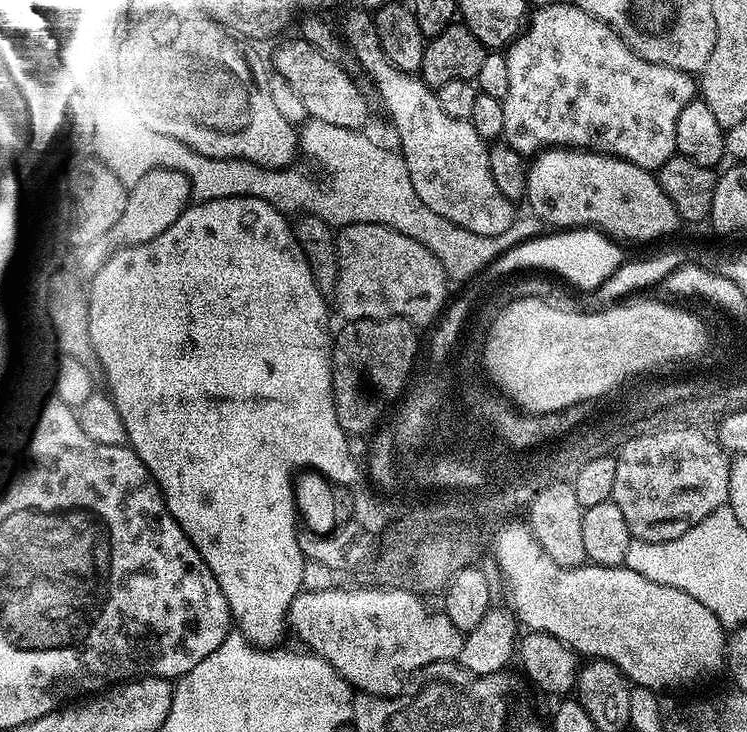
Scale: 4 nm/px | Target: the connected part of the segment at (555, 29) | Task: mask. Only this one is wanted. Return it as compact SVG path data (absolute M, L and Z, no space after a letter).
M571 2L564 4L544 4L540 9L531 13L530 19L523 32L516 37L506 50L508 61L506 66L510 70L510 91L504 101L504 135L503 143L508 144L515 152L525 158L535 157L536 153L545 148L574 148L577 150L591 150L603 152L605 156L616 156L619 160L629 160L640 168L659 170L670 157L677 155L676 135L678 134L678 114L686 110L689 102L697 99L698 80L693 73L674 70L670 66L662 66L642 58L624 39L606 22L594 18L594 14L586 14Z

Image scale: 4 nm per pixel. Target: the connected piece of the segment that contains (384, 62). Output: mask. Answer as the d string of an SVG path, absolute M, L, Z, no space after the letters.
M360 12L345 22L342 32L363 75L368 75L376 83L392 115L392 124L400 135L398 148L408 164L418 196L430 206L430 210L434 210L434 214L474 234L497 236L510 230L514 204L504 197L502 190L498 190L498 182L494 182L488 157L489 145L480 137L478 130L474 130L471 120L450 118L450 114L446 114L437 89L419 75L398 70L398 66L386 58L373 17Z

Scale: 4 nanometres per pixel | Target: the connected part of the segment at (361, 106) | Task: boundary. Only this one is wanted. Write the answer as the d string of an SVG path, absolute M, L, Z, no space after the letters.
M295 38L289 44L284 44L274 56L274 68L277 73L284 75L284 81L303 96L308 108L309 117L330 122L330 126L363 129L368 120L368 100L357 81L338 62L334 62L322 50L307 44L302 38Z

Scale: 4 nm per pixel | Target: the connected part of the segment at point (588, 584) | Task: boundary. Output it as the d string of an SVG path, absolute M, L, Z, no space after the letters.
M524 522L504 524L497 530L496 537L492 540L492 556L496 559L496 564L500 567L505 582L508 583L504 588L505 594L508 595L509 605L507 604L507 607L527 631L545 632L556 638L558 642L562 642L568 648L571 648L573 652L581 657L609 660L614 666L618 666L621 674L628 677L629 681L637 688L650 688L653 692L660 694L663 693L663 688L684 688L687 684L692 684L695 680L702 679L703 676L712 676L719 668L721 671L725 667L726 629L724 625L718 622L718 618L713 612L706 610L706 606L702 606L702 602L698 602L698 598L690 598L690 594L686 594L674 586L662 586L658 582L650 582L646 578L642 578L642 574L634 574L634 570L623 566L607 568L591 562L585 563L582 568L558 566L558 562L554 562L554 558L550 558L542 550L542 546L538 546L538 542L532 536L532 529Z

